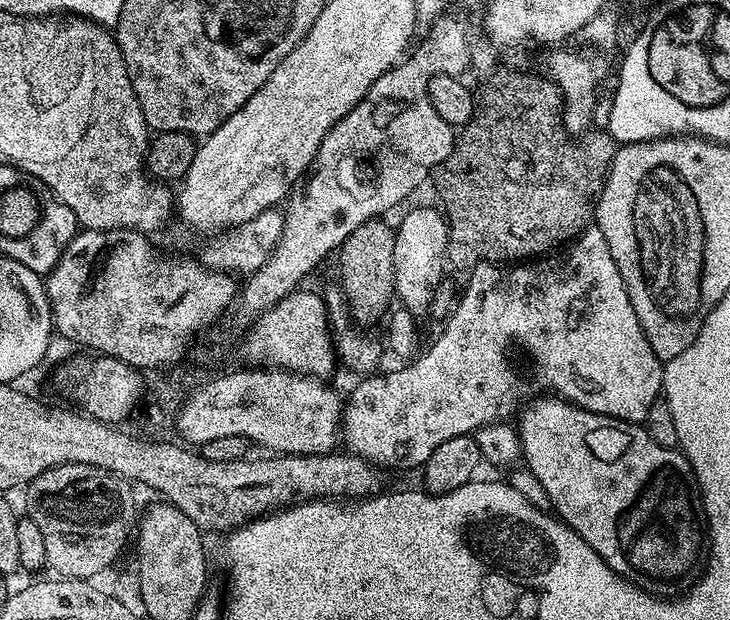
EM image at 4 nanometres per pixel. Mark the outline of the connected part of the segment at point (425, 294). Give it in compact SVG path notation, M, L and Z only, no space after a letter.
M439 207L412 208L395 229L393 282L399 303L413 314L419 314L432 300L432 291L444 276L444 259L450 249L450 229L445 213Z

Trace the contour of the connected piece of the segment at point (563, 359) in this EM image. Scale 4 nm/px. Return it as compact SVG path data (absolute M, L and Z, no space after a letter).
M595 226L585 228L563 250L545 255L535 262L520 262L515 266L501 266L496 262L480 262L475 266L477 268L473 270L472 277L469 278L468 285L465 286L464 293L460 296L460 305L453 310L448 325L440 332L440 337L424 353L421 351L415 359L408 362L413 362L413 364L408 364L405 368L398 369L397 372L388 372L385 376L380 376L381 374L365 375L361 379L364 381L353 390L352 397L349 400L347 397L342 408L342 440L343 443L344 440L348 443L347 451L351 455L361 456L363 460L368 460L377 466L385 466L384 464L423 466L430 458L430 454L434 454L434 450L438 450L438 446L442 446L442 442L446 442L449 438L475 433L477 428L482 428L485 424L503 421L512 411L512 415L517 411L516 399L519 396L536 398L545 390L551 390L568 403L575 404L577 408L597 412L599 416L614 416L617 420L638 425L643 425L649 419L666 387L666 368L660 357L654 354L654 350L642 330L638 314L634 314L630 294L626 294L622 274L610 254L610 246L600 228Z

